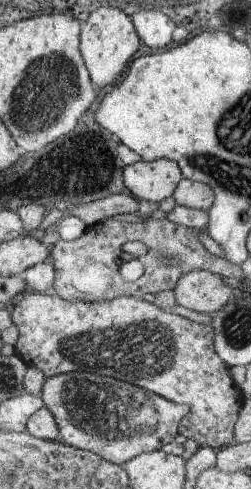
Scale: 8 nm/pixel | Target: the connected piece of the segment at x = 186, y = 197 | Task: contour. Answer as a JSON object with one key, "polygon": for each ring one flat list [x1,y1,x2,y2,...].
{"polygon":[[181,178,172,197,177,206,207,212,214,202,214,193,208,185]]}

